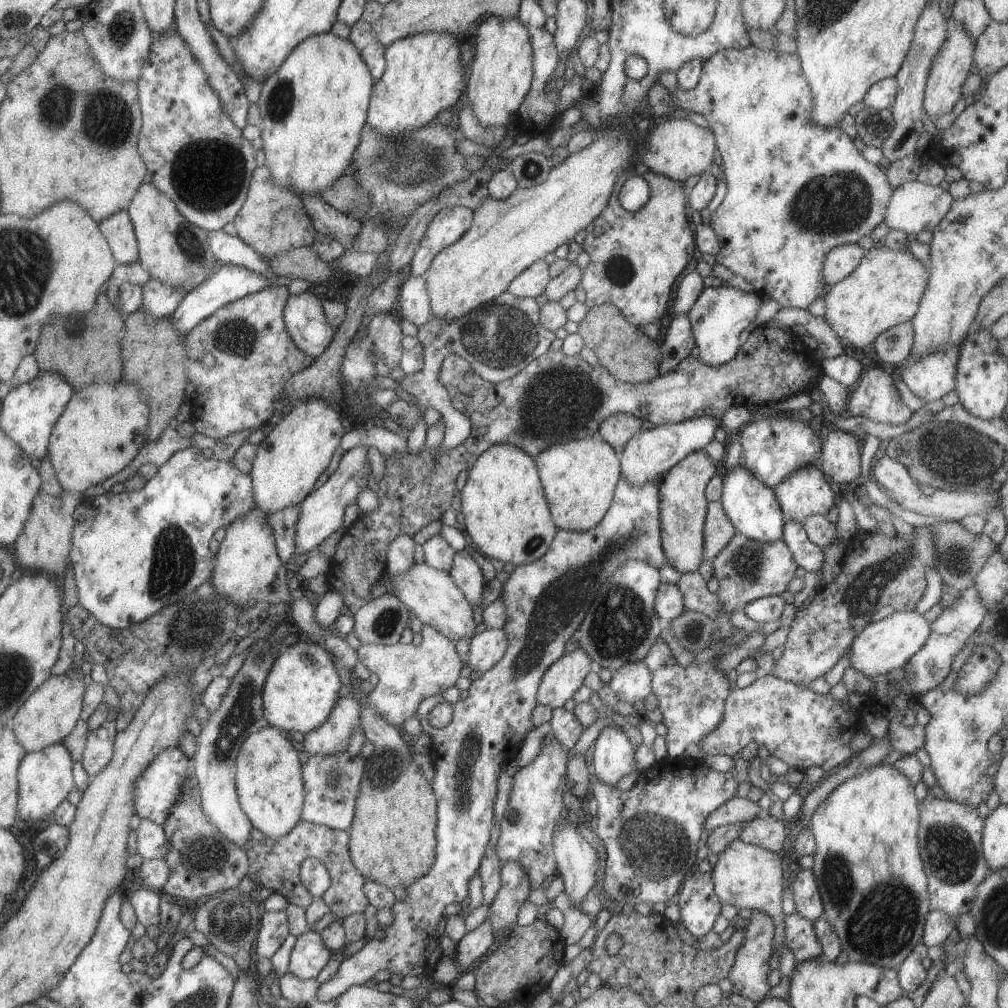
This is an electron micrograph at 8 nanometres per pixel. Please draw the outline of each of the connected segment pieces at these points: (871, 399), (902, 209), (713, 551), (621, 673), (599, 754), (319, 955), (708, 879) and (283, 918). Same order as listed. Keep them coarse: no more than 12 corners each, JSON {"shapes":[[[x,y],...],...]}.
{"shapes":[[[868,368],[847,414],[904,424],[913,412],[890,368]],[[908,181],[893,190],[883,222],[918,234],[948,214],[940,185]],[[720,500],[708,503],[703,560],[737,533]],[[643,660],[611,671],[609,685],[624,704],[651,692]],[[617,724],[595,740],[594,772],[614,786],[638,770],[635,750]],[[322,935],[297,938],[289,971],[316,979],[332,954]],[[696,872],[678,894],[682,924],[696,939],[721,914],[711,874]],[[265,911],[257,956],[271,958],[288,935],[286,911]]]}

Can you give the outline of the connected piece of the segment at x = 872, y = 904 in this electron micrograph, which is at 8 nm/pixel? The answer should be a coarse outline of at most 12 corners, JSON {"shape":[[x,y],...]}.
{"shape":[[878,763],[812,813],[849,961],[898,970],[931,908],[912,781]]}

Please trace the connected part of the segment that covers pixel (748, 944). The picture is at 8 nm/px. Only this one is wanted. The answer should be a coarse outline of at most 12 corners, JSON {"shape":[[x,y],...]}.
{"shape":[[753,911],[729,972],[733,992],[768,996],[774,919]]}

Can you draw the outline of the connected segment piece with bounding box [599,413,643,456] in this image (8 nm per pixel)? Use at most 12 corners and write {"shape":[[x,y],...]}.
{"shape":[[612,413],[599,432],[620,456],[643,421]]}

